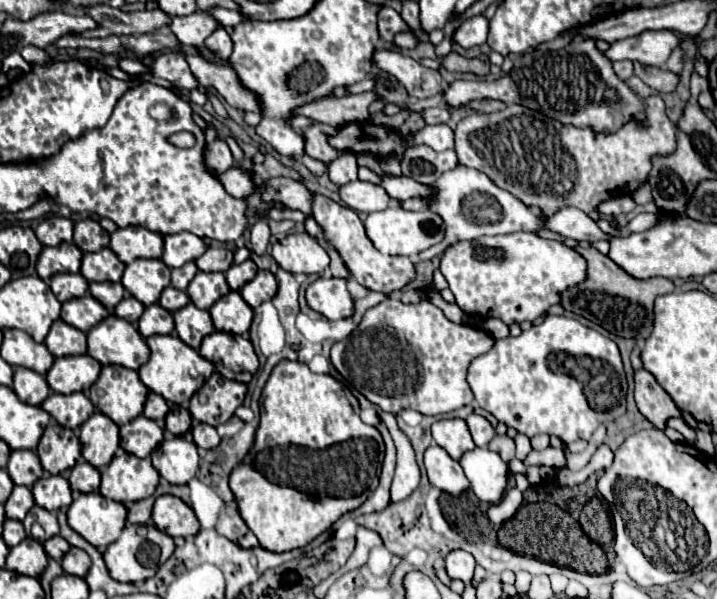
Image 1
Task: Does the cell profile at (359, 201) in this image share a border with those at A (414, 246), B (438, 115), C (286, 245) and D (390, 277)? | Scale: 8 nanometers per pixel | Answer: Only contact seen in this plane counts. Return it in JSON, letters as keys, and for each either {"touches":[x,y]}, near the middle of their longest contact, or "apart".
{"A":{"touches":[378,210]},"B":"apart","C":"apart","D":{"touches":[347,206]}}

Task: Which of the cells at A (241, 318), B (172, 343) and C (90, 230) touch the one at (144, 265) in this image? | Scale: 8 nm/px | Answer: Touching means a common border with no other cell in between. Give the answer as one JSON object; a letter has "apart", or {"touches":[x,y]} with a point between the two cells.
{"A":"apart","B":"apart","C":"apart"}

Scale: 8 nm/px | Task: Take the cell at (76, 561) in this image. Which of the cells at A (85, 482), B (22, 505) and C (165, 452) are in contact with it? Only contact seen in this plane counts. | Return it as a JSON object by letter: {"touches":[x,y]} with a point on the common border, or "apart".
{"A":"apart","B":"apart","C":"apart"}

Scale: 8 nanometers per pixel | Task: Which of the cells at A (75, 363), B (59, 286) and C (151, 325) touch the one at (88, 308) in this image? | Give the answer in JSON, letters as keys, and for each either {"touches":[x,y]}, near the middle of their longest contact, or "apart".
{"A":"apart","B":{"touches":[74,298]},"C":"apart"}

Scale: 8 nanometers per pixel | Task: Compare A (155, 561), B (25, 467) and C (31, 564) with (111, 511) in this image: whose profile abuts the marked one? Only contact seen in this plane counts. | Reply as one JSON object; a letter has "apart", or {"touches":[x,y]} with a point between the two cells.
{"A":{"touches":[116,539]},"B":"apart","C":"apart"}

